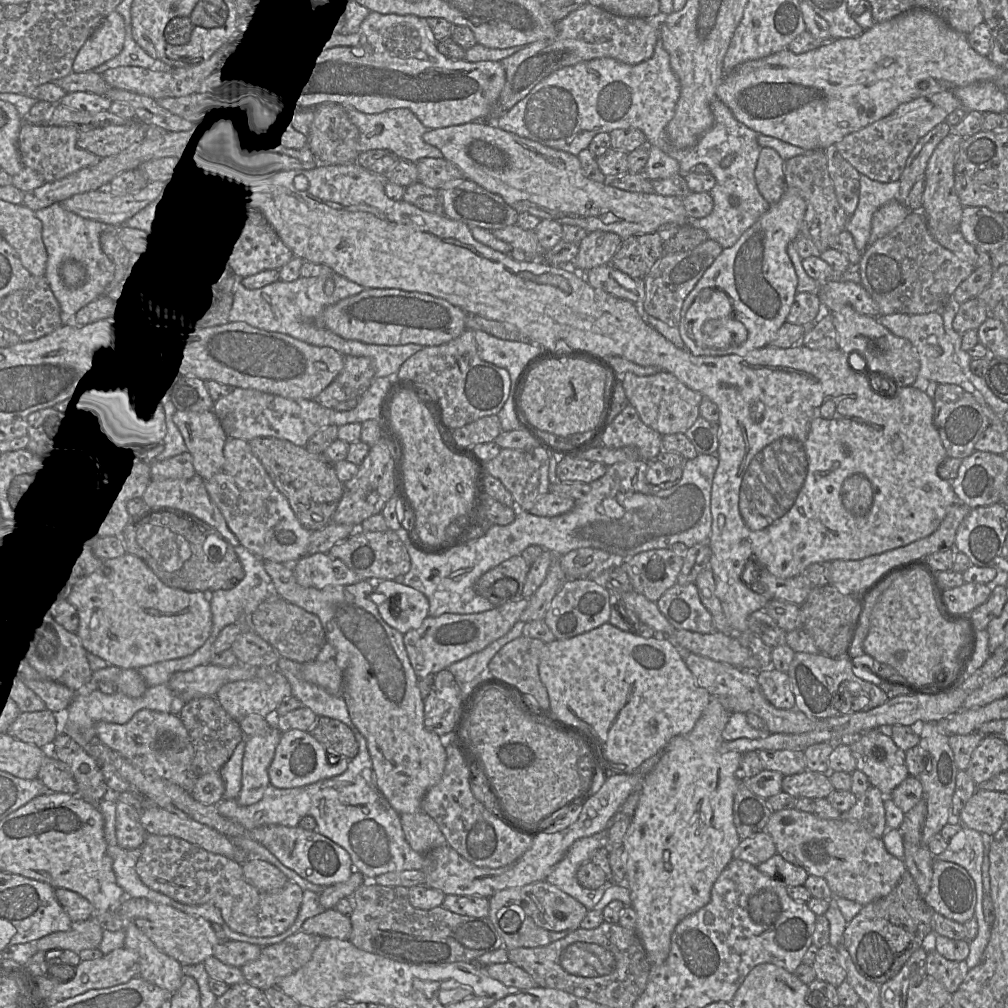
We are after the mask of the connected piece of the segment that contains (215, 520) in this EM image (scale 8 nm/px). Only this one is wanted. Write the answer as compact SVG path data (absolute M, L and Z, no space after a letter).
M195 474L190 479L152 477L143 494L143 498L149 508L171 507L190 513L217 529L233 547L240 544L237 537L229 529L221 511L211 499L206 489L204 479L198 474Z

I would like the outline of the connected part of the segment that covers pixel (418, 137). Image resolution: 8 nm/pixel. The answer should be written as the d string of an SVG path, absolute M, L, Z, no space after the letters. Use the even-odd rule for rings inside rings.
M397 108L384 111L379 114L366 114L355 109L347 109L351 122L357 126L360 132L359 152L370 150L390 150L400 160L416 163L423 158L444 158L442 152L435 146L427 144L423 135L429 130L416 115L406 108ZM376 126L382 126L382 132L368 138L368 134L375 130Z

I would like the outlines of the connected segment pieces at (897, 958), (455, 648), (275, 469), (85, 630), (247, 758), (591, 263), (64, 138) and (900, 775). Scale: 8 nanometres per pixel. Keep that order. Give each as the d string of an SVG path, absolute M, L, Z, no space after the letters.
M906 870L891 893L864 905L846 925L843 944L857 971L879 985L893 978L932 932L933 912L919 893L912 875Z
M520 599L474 614L444 613L438 617L427 616L418 629L403 635L404 645L415 674L419 679L447 669L473 653L479 652L489 644L507 634L521 613L526 609L529 599Z
M256 437L249 441L249 445L305 528L316 531L332 522L344 485L338 479L335 463L330 458L324 453L311 453L305 447L276 437Z
M127 552L114 559L102 559L95 573L68 590L64 599L78 613L79 627L76 633L84 649L107 661L110 666L122 669L138 670L192 655L204 644L212 630L211 606L203 592L167 586L141 558Z
M271 718L271 728L267 734L244 739L242 786L236 798L240 806L249 806L260 801L270 784L268 768L282 734L273 726L273 719Z
M588 232L582 239L577 256L572 263L573 270L588 271L591 268L608 265L621 246L623 239L613 232Z
M24 122L18 140L23 165L34 169L46 182L63 179L82 168L96 165L101 157L78 146L79 133L73 126Z
M873 729L849 743L853 756L856 759L856 767L863 772L873 787L878 788L885 797L890 797L892 791L908 776L905 751L894 743L885 729Z

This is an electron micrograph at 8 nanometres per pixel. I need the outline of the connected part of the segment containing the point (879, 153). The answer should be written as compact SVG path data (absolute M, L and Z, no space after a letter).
M953 91L919 97L901 104L892 113L872 124L846 135L835 146L860 175L881 183L896 182L900 179L907 159L917 143L959 108L961 103Z

